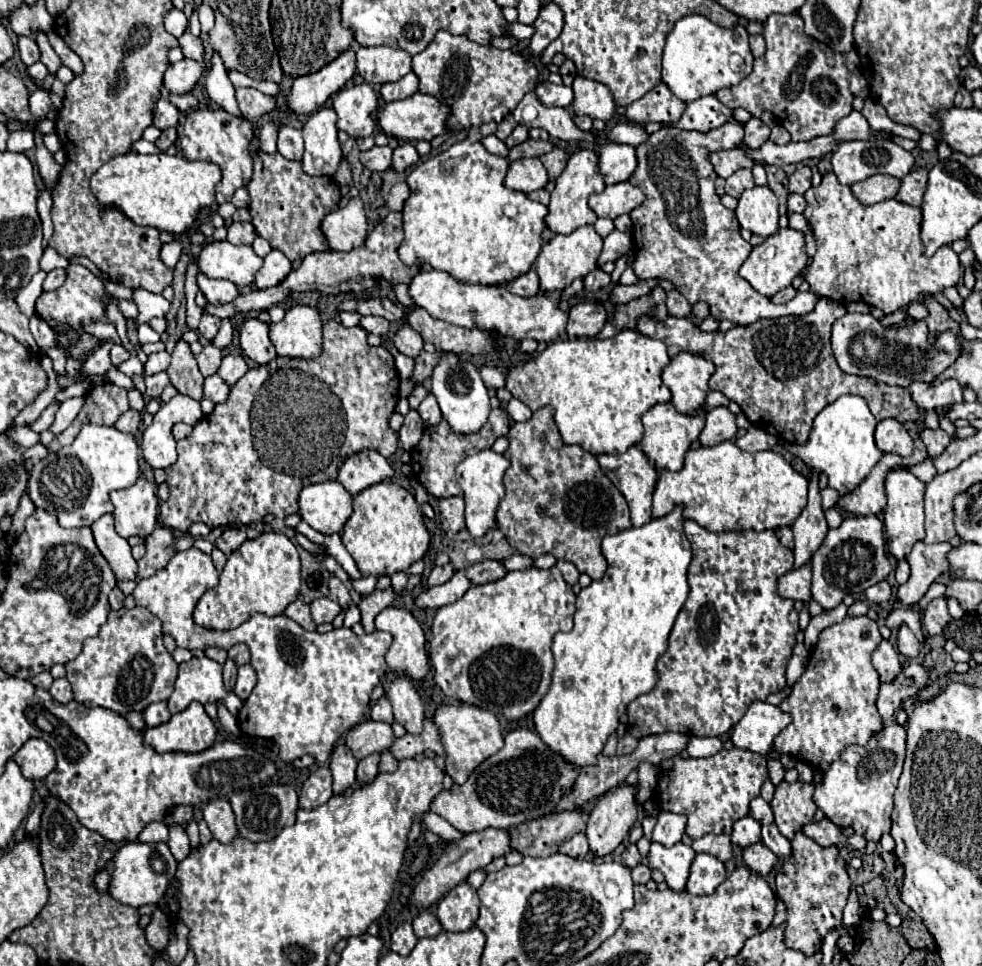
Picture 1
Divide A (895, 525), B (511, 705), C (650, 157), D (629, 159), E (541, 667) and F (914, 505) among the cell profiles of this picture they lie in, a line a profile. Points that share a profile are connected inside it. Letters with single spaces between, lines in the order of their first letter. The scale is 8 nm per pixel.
A F
B E
C
D

